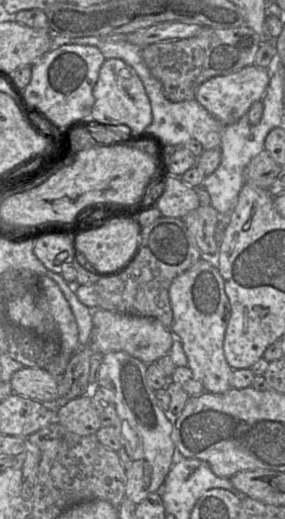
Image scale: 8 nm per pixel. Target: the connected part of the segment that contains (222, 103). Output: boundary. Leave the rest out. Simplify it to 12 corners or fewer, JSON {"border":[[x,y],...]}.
{"border":[[268,69],[208,79],[195,99],[223,125],[262,100]]}

